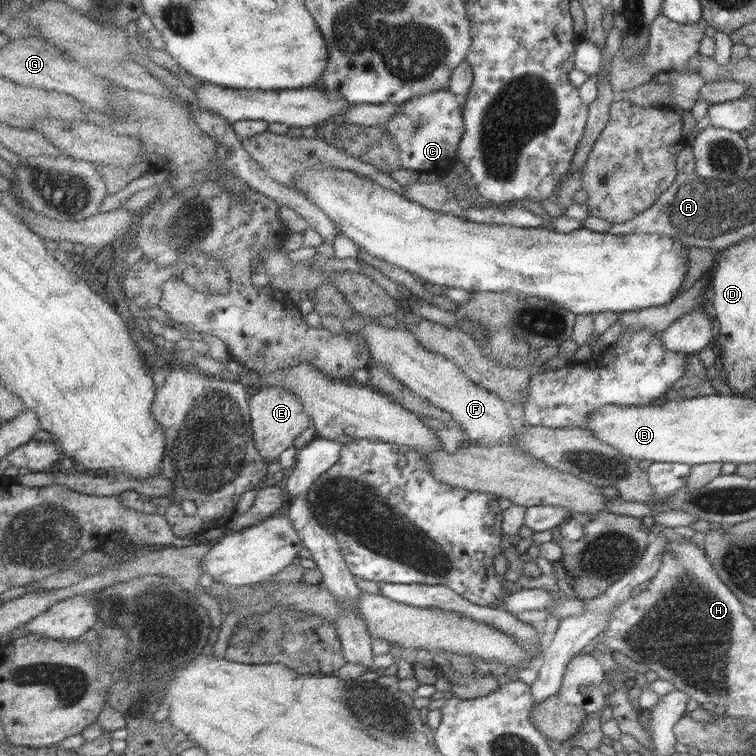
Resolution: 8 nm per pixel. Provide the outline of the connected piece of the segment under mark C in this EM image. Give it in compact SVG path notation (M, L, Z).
M436 90L403 103L399 112L380 128L389 133L400 150L402 168L442 176L457 160L458 146L465 130L462 112L462 103L452 92Z

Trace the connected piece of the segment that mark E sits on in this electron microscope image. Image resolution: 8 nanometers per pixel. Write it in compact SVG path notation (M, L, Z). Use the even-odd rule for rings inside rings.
M281 384L259 388L259 392L251 397L251 411L257 446L268 462L279 462L280 456L296 444L298 436L314 425L303 402Z

